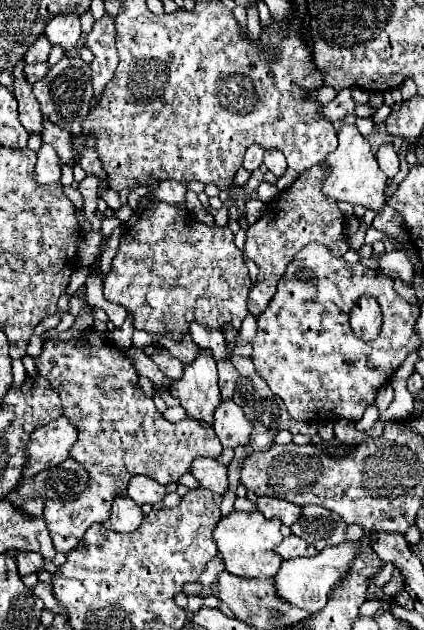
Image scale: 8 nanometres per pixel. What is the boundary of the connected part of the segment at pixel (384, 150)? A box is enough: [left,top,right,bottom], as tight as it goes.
[375,143,399,179]

